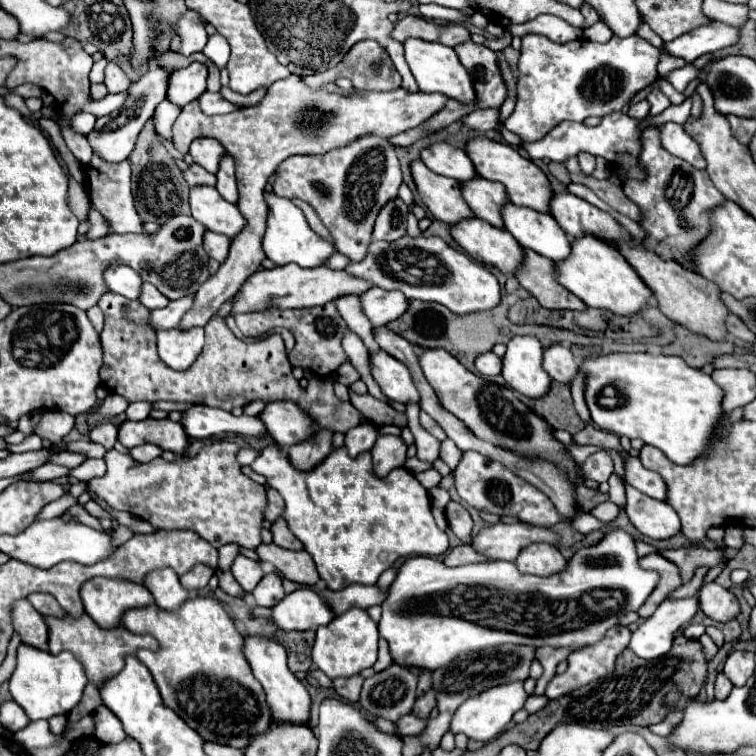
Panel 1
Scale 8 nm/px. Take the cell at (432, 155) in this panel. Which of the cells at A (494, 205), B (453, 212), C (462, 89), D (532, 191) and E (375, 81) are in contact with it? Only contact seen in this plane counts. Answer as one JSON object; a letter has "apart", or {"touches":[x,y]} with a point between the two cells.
{"A":{"touches":[468,179]},"B":{"touches":[438,173]},"C":"apart","D":{"touches":[471,161]},"E":"apart"}

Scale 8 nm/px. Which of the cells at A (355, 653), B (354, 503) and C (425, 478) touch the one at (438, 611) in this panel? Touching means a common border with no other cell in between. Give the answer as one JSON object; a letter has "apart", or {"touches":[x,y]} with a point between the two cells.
{"A":{"touches":[377,630]},"B":{"touches":[420,555]},"C":"apart"}

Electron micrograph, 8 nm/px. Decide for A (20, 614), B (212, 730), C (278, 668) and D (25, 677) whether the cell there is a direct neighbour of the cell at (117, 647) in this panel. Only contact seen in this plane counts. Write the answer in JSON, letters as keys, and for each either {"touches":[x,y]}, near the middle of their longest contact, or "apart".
{"A":{"touches":[47,633]},"B":{"touches":[142,634]},"C":"apart","D":{"touches":[75,657]}}

